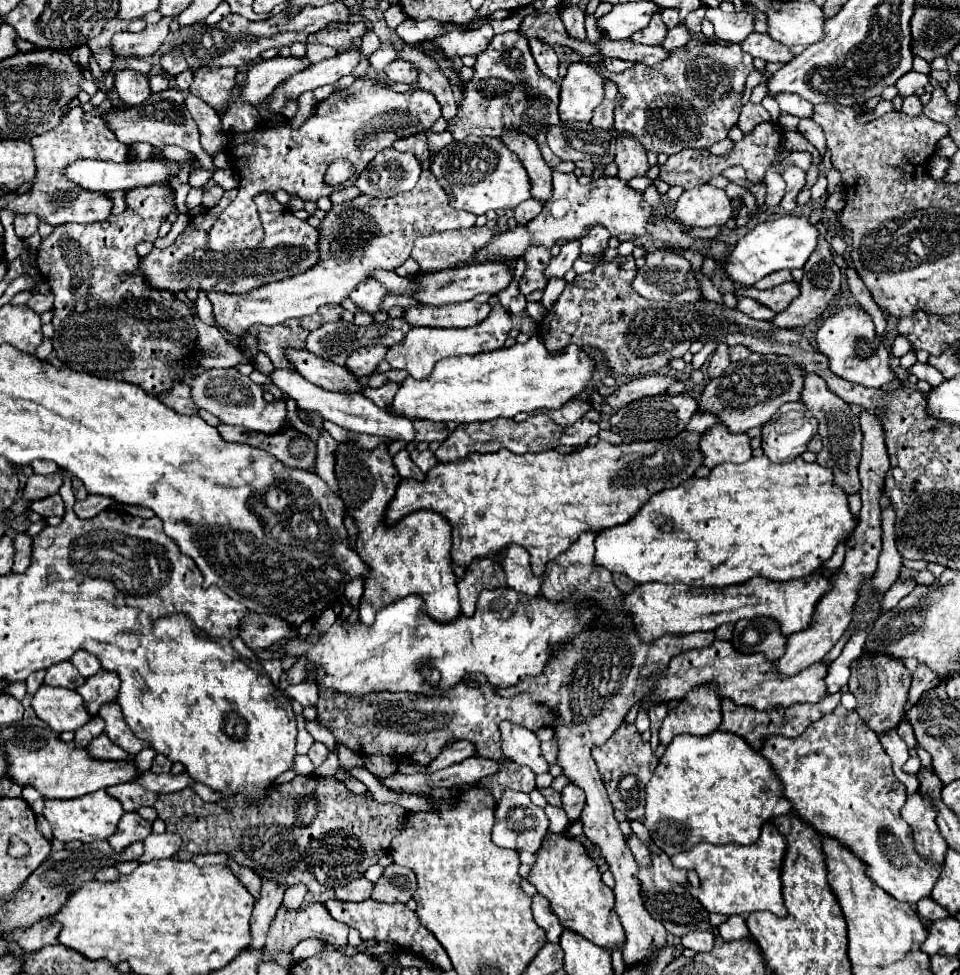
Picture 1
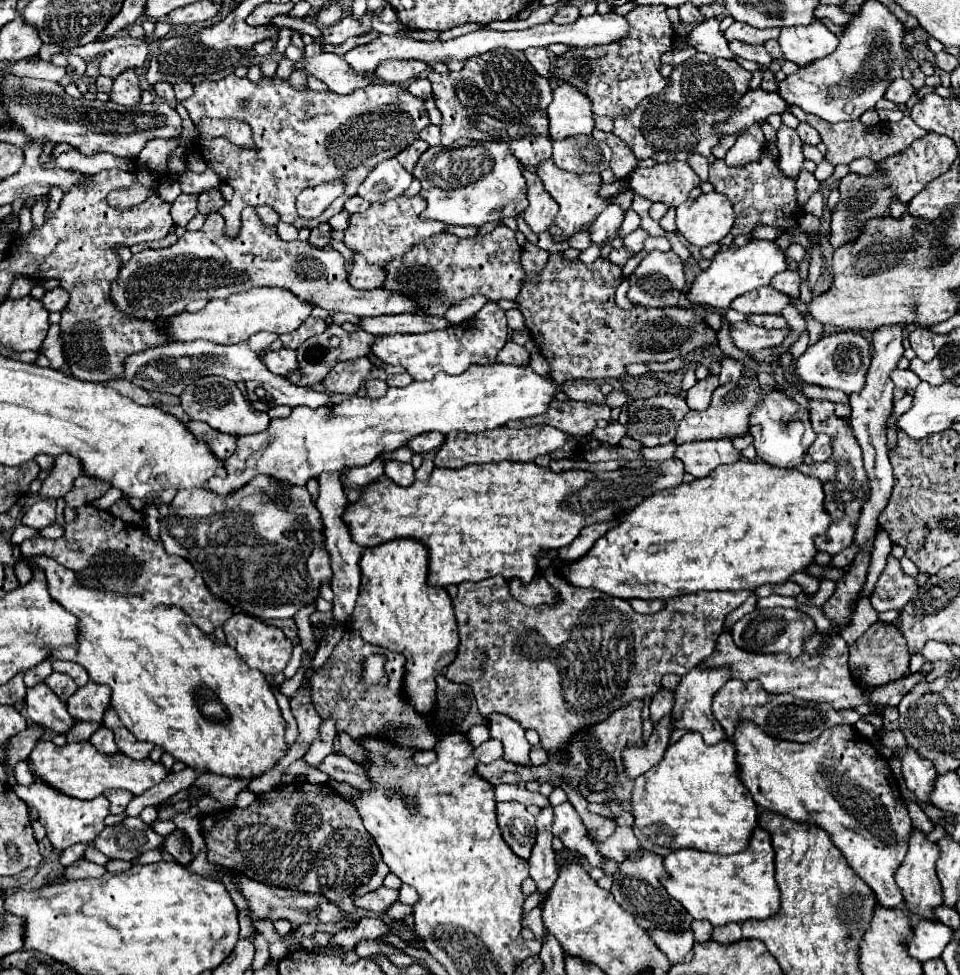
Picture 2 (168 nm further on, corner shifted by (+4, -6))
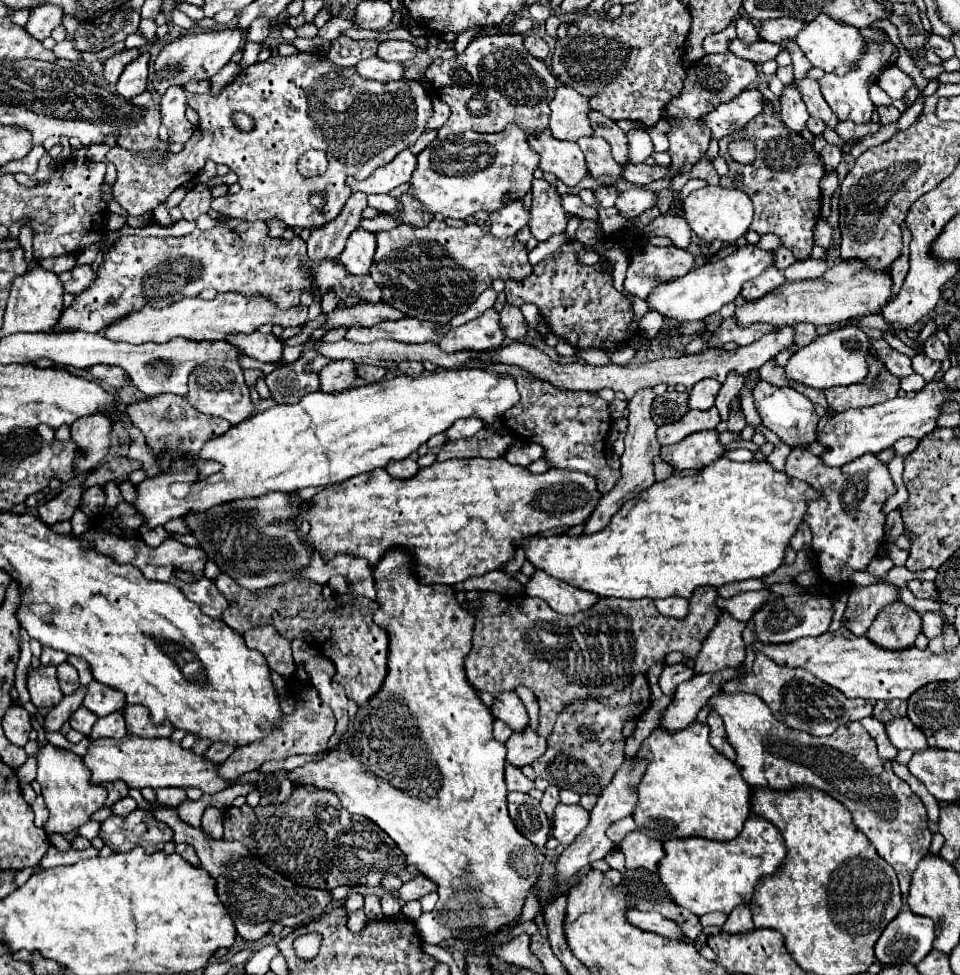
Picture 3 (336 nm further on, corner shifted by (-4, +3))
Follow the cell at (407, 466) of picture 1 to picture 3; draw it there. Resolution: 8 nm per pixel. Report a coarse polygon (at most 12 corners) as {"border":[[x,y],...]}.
{"border":[[418,454],[392,460],[386,466],[390,476],[402,480],[416,476]]}

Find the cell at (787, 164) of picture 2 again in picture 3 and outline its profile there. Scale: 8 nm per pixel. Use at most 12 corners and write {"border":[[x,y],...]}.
{"border":[[794,84],[780,98],[782,122],[792,132],[806,130],[810,114]]}

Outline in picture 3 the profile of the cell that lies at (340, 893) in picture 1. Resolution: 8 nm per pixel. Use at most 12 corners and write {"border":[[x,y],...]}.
{"border":[[426,876],[402,884],[396,898],[402,904],[434,892]]}

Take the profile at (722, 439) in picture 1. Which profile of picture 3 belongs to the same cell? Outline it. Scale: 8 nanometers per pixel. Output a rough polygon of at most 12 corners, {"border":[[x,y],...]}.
{"border":[[696,432],[662,446],[670,466],[704,468],[726,456],[718,432]]}

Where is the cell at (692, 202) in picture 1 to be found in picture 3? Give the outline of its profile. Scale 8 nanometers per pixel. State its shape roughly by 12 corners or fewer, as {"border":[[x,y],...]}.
{"border":[[706,186],[684,202],[704,242],[736,242],[752,222],[738,188]]}

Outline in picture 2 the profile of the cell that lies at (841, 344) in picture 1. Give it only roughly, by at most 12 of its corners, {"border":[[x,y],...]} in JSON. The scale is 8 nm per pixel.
{"border":[[860,333],[826,335],[796,361],[808,385],[864,387],[870,345]]}

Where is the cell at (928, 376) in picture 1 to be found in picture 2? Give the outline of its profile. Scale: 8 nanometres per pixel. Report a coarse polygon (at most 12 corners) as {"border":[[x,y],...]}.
{"border":[[894,369],[892,383],[900,389],[916,389],[920,379],[910,369]]}

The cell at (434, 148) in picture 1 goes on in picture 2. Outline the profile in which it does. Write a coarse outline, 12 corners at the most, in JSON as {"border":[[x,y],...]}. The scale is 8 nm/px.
{"border":[[428,125],[420,133],[428,145],[440,145],[440,127]]}

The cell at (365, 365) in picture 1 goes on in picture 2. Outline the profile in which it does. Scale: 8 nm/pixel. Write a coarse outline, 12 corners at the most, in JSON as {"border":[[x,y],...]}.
{"border":[[366,357],[338,363],[322,385],[354,395],[370,377]]}

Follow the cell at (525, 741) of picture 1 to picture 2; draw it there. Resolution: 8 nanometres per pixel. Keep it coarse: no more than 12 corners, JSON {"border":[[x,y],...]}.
{"border":[[488,717],[490,737],[504,759],[530,767],[524,727],[510,717]]}

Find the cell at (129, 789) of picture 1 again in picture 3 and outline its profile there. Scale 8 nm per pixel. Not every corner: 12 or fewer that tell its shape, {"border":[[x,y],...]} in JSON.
{"border":[[120,780],[104,784],[108,788],[106,806],[126,798],[130,788]]}

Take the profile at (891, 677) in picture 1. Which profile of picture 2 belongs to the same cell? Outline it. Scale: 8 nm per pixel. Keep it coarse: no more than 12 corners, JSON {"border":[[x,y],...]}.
{"border":[[876,621],[850,645],[864,687],[908,675],[908,645],[894,623]]}

